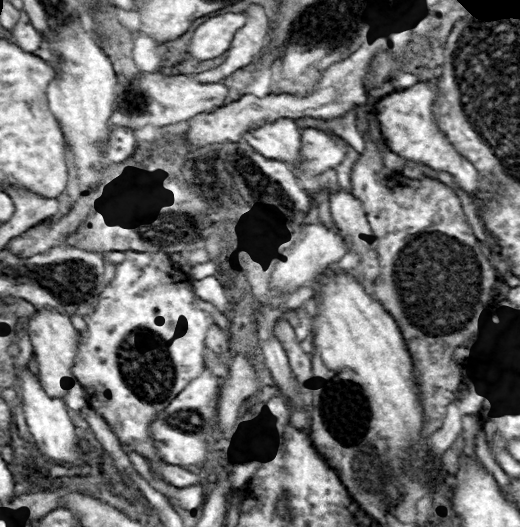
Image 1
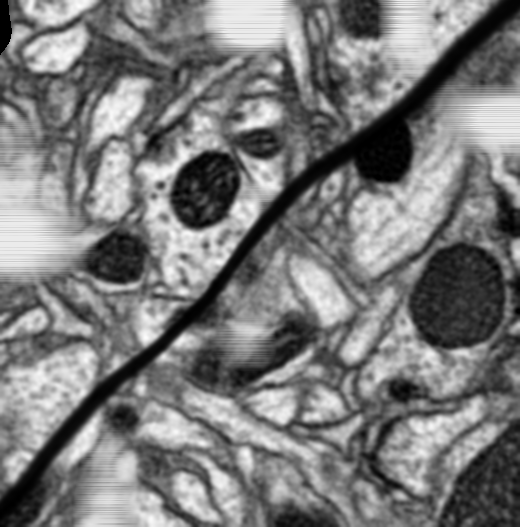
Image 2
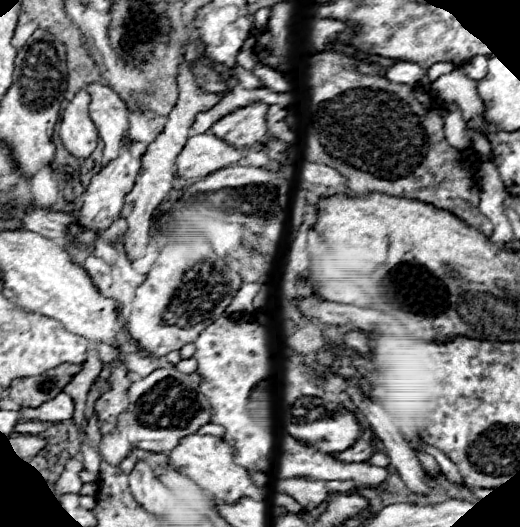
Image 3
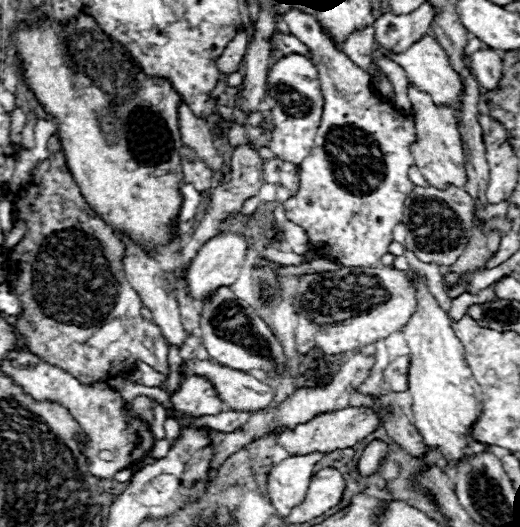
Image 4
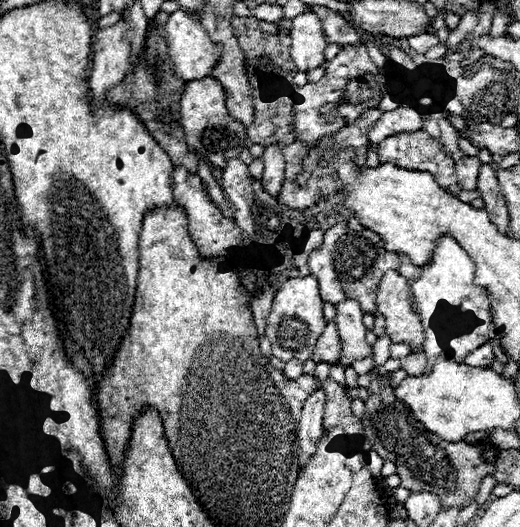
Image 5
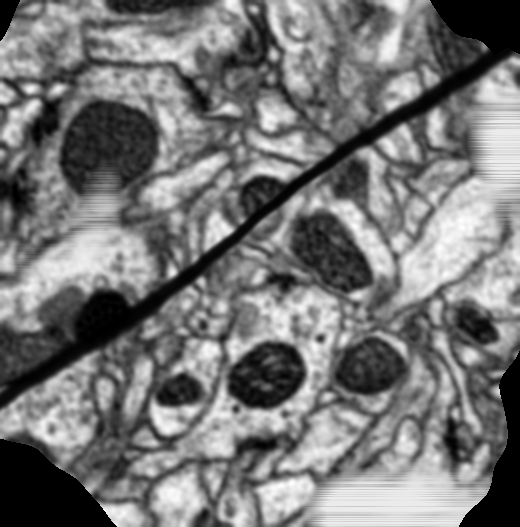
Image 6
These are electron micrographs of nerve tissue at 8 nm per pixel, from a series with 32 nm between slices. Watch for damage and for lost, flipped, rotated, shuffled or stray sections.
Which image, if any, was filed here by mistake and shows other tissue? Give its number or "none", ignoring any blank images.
5

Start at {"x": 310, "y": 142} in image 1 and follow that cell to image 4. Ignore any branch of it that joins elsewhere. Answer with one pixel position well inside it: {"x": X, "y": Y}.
{"x": 197, "y": 396}

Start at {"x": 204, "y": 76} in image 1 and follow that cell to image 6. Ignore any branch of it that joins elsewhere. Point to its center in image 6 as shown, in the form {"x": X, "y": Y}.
{"x": 401, "y": 98}

